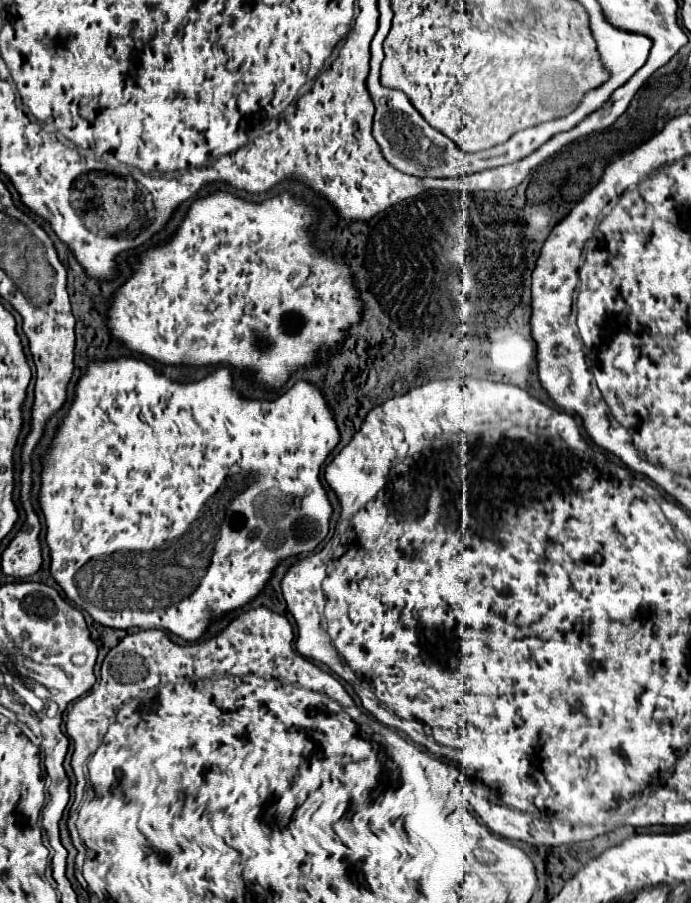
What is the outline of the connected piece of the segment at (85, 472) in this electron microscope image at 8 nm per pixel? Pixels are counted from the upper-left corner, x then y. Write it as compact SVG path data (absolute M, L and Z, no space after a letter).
M118 356L106 360L90 360L84 374L78 378L74 388L74 402L64 414L50 446L42 456L40 494L38 504L46 518L46 544L50 548L50 574L64 590L70 602L86 610L92 620L106 628L128 630L128 628L162 628L186 642L200 640L208 628L224 618L228 612L250 604L270 582L274 570L282 560L290 556L310 554L326 536L332 516L332 504L326 488L320 482L320 466L328 454L338 446L340 430L328 400L316 384L306 380L294 382L290 390L274 400L252 400L244 398L234 388L230 368L216 368L202 380L180 382L168 376L158 376L154 368L134 356Z

